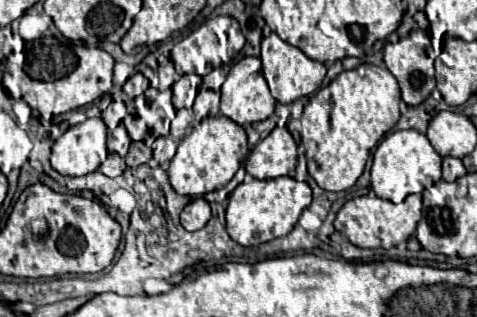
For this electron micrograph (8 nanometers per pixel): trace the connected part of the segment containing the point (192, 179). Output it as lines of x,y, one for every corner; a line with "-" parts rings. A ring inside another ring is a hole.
226,116
204,118
178,144
176,156
170,160
168,166
170,184
178,194
186,194
186,196
208,194
212,190
226,186
232,180
246,154
248,154
248,142
246,142
246,132
240,124
232,122

